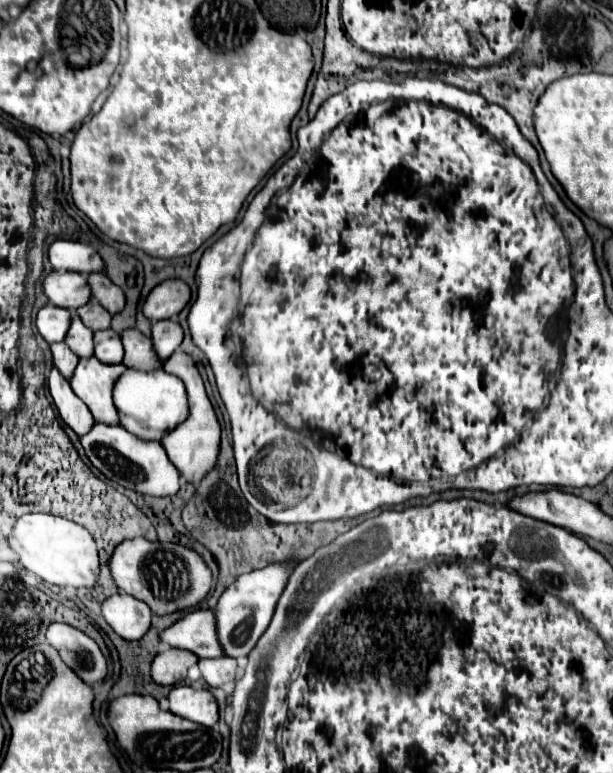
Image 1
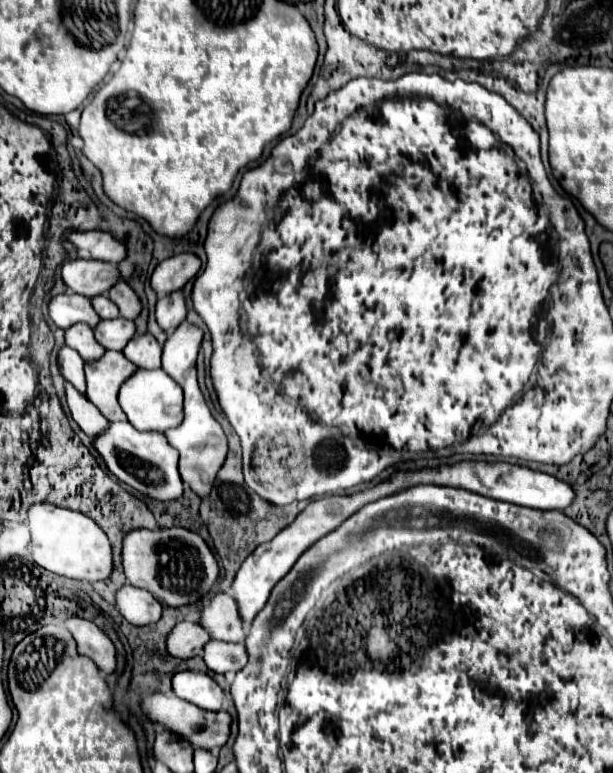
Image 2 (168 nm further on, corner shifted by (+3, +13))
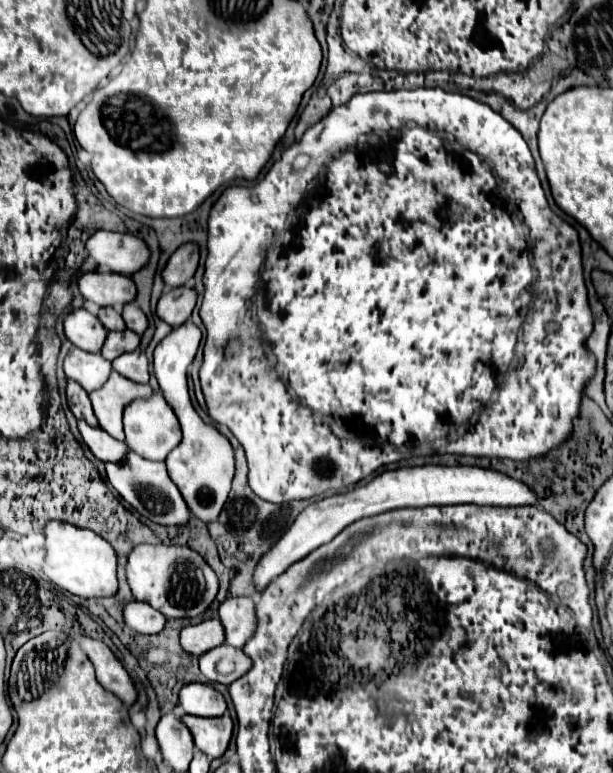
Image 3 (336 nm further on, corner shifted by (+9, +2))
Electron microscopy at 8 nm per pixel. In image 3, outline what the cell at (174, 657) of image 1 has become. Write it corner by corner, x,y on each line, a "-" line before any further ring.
219,617
205,619
197,625
187,625
181,631
181,645
187,653
193,655
203,655
205,651
223,643
225,643
225,631

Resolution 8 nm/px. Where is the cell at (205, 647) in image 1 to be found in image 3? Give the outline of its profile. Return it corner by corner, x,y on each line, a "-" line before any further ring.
229,597
219,607
219,619
223,621
227,643
243,647
257,629
255,603
251,597

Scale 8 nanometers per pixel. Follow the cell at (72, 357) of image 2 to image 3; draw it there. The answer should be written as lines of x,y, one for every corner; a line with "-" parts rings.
69,379
67,381
67,403
69,403
69,409
73,411
73,415
77,419
83,419
85,423
89,423
91,427
97,427
97,417
93,413
93,407
91,407
91,401
85,393
85,389
81,385
73,385
73,381

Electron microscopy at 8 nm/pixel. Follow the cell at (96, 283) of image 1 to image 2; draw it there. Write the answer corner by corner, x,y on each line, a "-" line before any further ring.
119,280
115,286
111,286
107,296
109,296
109,300
113,300
117,304
119,314
127,320
135,320
137,314
141,312
141,302
125,280

